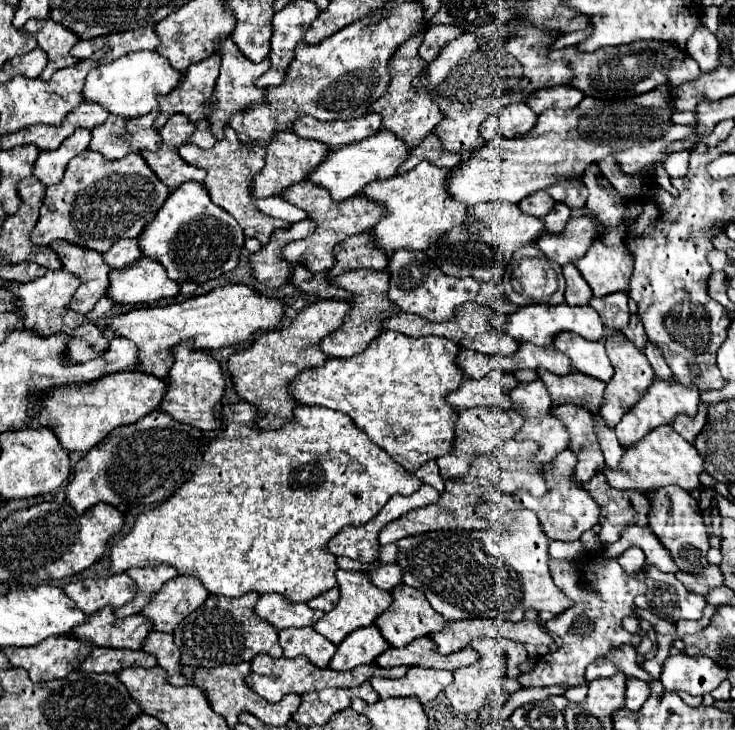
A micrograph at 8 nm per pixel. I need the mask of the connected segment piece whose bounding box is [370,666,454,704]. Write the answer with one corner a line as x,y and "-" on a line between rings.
412,666
406,676
398,680
386,680
386,678
372,678
370,684
378,692
378,696
384,698
396,698
396,696
414,696
422,704
432,702
444,686
452,682
452,672
448,670
434,670
434,668
420,668

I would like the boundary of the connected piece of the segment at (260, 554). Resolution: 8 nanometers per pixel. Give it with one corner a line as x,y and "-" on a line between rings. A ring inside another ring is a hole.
238,402
232,406
224,406
222,408
222,430
220,434
208,444
204,456
202,456
202,464
196,468
196,472
192,474
192,478
188,482
184,482
176,494
168,500
164,500
162,504
158,504
154,510
146,510
142,514
136,516
136,522
130,530
130,534
120,536
112,542
110,546
110,570
112,574
120,574
126,572
128,568
134,566
156,566
156,564
170,564
176,568
178,576
194,576
202,582
202,586
216,596
228,596
228,598
240,598
242,594
248,594
252,590
264,594
264,592
276,592
282,594
288,602
308,602
310,598
314,598
316,594
322,594
324,590
330,590
336,586
336,558
326,550
326,544
332,536
336,536
344,526
348,524
366,524
368,520
372,520
378,510
388,502
390,496
394,494
412,494
414,490
420,488
420,480
414,474
408,474
400,464
396,464
392,458
388,458
388,454
384,454
384,450
380,450
362,430
358,430
354,426
354,422
342,414
342,412
334,412
328,408
308,408
308,406
298,406
298,410
294,410
294,418
290,422
284,422
280,428
276,430
256,430
254,424
256,418
256,410
252,410
252,406
248,406
248,402

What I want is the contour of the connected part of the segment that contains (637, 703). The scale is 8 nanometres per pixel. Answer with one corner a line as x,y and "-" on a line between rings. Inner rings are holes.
628,678
626,680
626,700
624,706
628,710
640,710
642,704
648,700
650,696
650,688
646,682
638,680
638,678

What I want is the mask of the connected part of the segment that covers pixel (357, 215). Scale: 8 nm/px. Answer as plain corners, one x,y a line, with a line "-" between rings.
302,180
294,186
288,186
288,190
284,190
280,196
286,202
292,202
300,210
304,210
308,214
308,218
316,222
316,230
312,236
304,238
304,240
290,242
282,248
282,258
286,262
302,264
312,274
318,274
322,270
330,270
332,268
332,248
352,234
368,232
380,220
380,214
384,214
384,210
380,210
380,206
372,206
372,202
368,202
366,198
354,196
344,202
332,202
332,198
328,198
328,190
320,190
318,186
312,186
312,182
306,182
306,180

